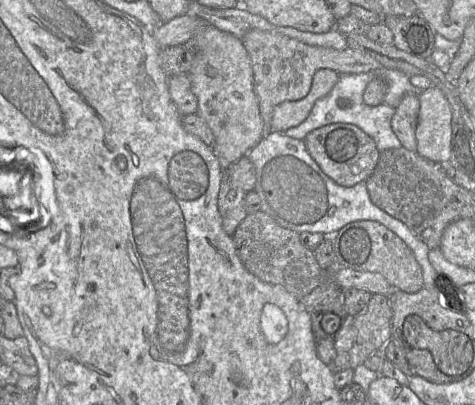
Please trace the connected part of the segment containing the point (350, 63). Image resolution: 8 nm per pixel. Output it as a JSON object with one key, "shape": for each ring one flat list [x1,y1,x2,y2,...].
{"shape":[[259,29,248,31,242,40,252,63,254,90,264,120,264,137,272,131,274,108,282,102,298,101,306,97,318,70,330,69,338,74,359,74,384,68,376,59,359,50,311,46,281,34]]}

